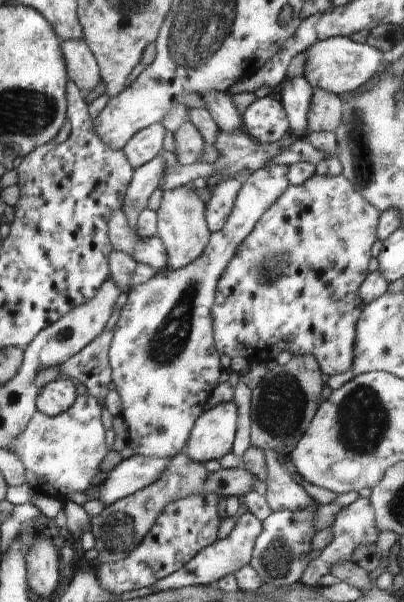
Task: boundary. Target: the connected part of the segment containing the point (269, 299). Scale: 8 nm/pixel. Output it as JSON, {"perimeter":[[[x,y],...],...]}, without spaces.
{"perimeter":[[[315,173],[305,184],[291,185],[287,193],[283,193],[283,201],[275,205],[275,209],[267,209],[267,217],[255,225],[255,233],[243,241],[243,249],[239,249],[239,257],[231,261],[231,269],[227,269],[227,277],[219,285],[219,301],[215,301],[215,341],[219,341],[219,353],[233,357],[245,357],[249,363],[269,362],[283,351],[289,351],[292,355],[313,355],[319,360],[323,373],[328,376],[339,375],[351,369],[353,359],[355,359],[355,325],[361,315],[361,311],[366,307],[359,297],[359,285],[369,273],[369,259],[371,259],[371,245],[377,239],[378,221],[382,212],[375,209],[368,201],[365,201],[346,177],[339,174],[337,176],[322,176]]]}

